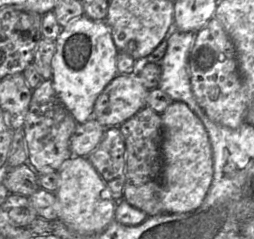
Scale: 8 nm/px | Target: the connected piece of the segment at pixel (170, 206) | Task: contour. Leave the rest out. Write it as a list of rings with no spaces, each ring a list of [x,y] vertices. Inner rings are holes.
[[[173,101],[161,114],[161,201],[163,213],[187,213],[200,207],[213,180],[213,156],[208,133],[200,118],[181,101]]]

